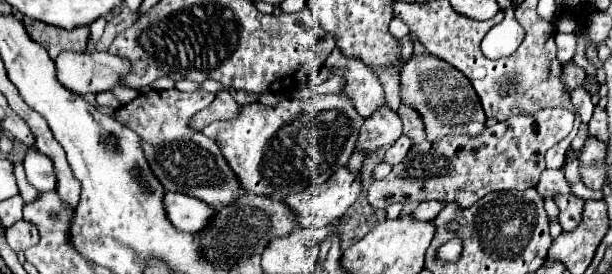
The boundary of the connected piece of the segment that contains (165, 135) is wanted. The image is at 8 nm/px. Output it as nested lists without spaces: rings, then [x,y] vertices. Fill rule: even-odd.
[[[151,89],[149,93],[139,95],[129,105],[115,109],[111,115],[123,121],[123,125],[133,129],[141,137],[147,163],[165,191],[185,193],[205,201],[213,209],[221,209],[225,205],[231,205],[235,201],[235,195],[243,193],[243,189],[239,187],[239,181],[235,179],[219,147],[211,139],[207,139],[201,131],[193,131],[189,127],[193,115],[211,105],[211,101],[213,93],[209,91],[183,93],[177,89],[167,91]]]

